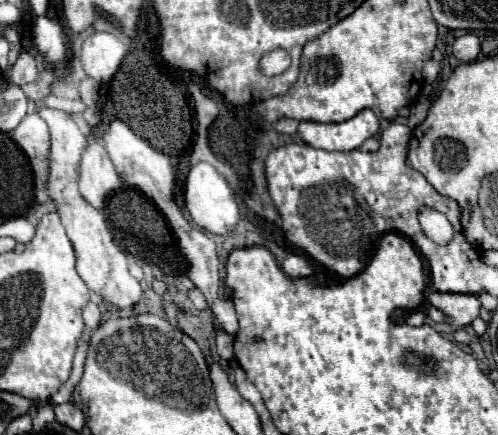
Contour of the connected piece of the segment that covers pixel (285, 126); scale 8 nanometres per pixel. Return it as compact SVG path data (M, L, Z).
M283 118L283 120L279 120L279 122L275 124L275 130L277 130L279 134L285 134L285 136L293 136L293 134L297 134L297 126L299 126L299 122L297 122L297 120L291 120L291 118Z

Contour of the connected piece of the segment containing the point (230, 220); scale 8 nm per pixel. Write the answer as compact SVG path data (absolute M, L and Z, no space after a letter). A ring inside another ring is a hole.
M191 153L189 159L189 172L187 174L187 182L185 182L185 208L189 210L191 220L211 232L211 234L227 234L231 232L237 222L239 222L239 206L233 198L233 192L227 184L227 180L207 162L201 164L191 164Z

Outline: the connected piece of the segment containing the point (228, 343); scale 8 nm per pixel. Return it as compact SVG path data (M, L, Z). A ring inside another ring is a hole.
M217 328L215 330L215 340L217 340L217 354L223 360L233 358L233 336L229 336L225 330Z

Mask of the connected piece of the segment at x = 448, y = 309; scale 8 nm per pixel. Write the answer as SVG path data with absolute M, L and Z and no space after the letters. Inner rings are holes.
M431 292L427 296L427 302L441 310L447 316L447 322L463 328L471 324L479 316L479 298L477 296L461 296L461 294L441 294Z

